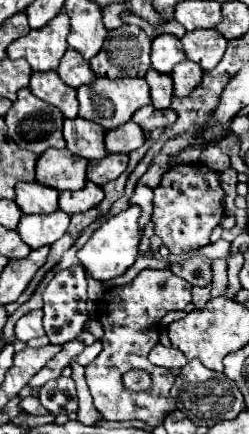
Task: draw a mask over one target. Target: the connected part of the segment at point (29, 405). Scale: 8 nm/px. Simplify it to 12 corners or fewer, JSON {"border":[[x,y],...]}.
{"border":[[26,397],[20,407],[26,415],[48,415],[38,397]]}

